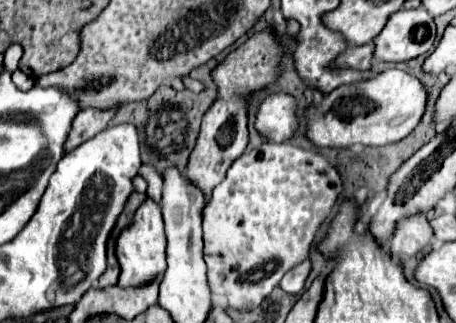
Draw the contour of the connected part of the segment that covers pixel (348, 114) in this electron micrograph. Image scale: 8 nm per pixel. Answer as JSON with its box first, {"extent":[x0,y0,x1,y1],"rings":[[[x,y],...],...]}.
{"extent":[308,69,428,149],"rings":[[[388,69],[368,81],[340,85],[330,95],[324,95],[320,105],[312,105],[308,109],[308,139],[320,149],[322,147],[350,147],[356,143],[376,145],[376,147],[396,143],[396,141],[402,141],[406,135],[410,135],[414,127],[420,123],[426,111],[426,101],[428,101],[428,91],[414,75],[400,69]]]}

